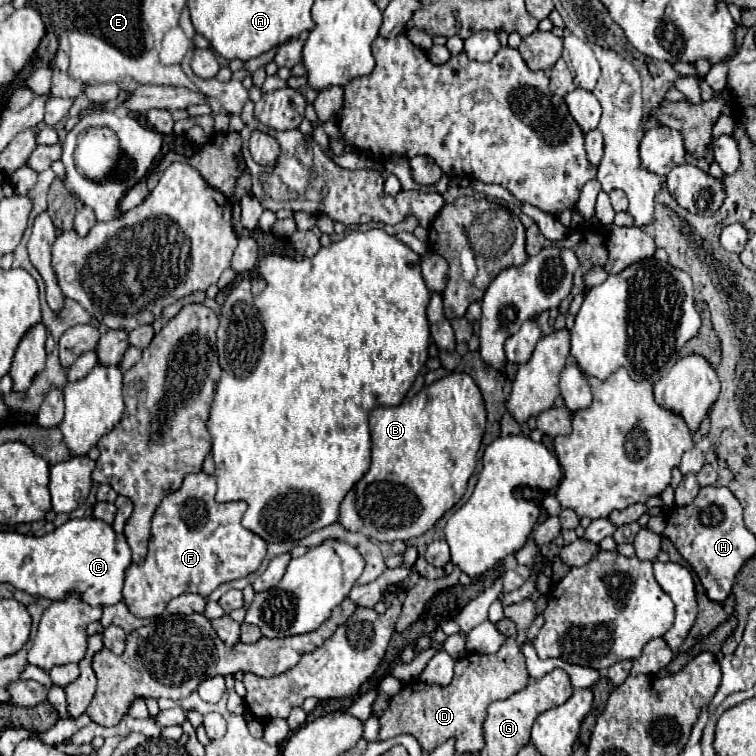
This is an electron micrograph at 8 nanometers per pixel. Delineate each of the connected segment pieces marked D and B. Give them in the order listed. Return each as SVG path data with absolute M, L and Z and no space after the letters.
M506 638L496 654L466 654L456 662L454 678L446 686L412 682L392 696L388 710L380 716L378 740L388 740L398 734L412 734L424 752L432 752L448 738L456 738L456 752L480 752L484 748L484 720L488 706L504 700L528 684L524 654L514 638Z
M450 372L434 384L424 386L418 396L400 406L374 408L370 414L372 466L342 500L338 522L350 532L360 530L362 534L378 542L406 542L410 538L422 536L446 510L450 510L464 496L468 478L476 468L484 428L486 408L482 394L476 382L462 372Z

